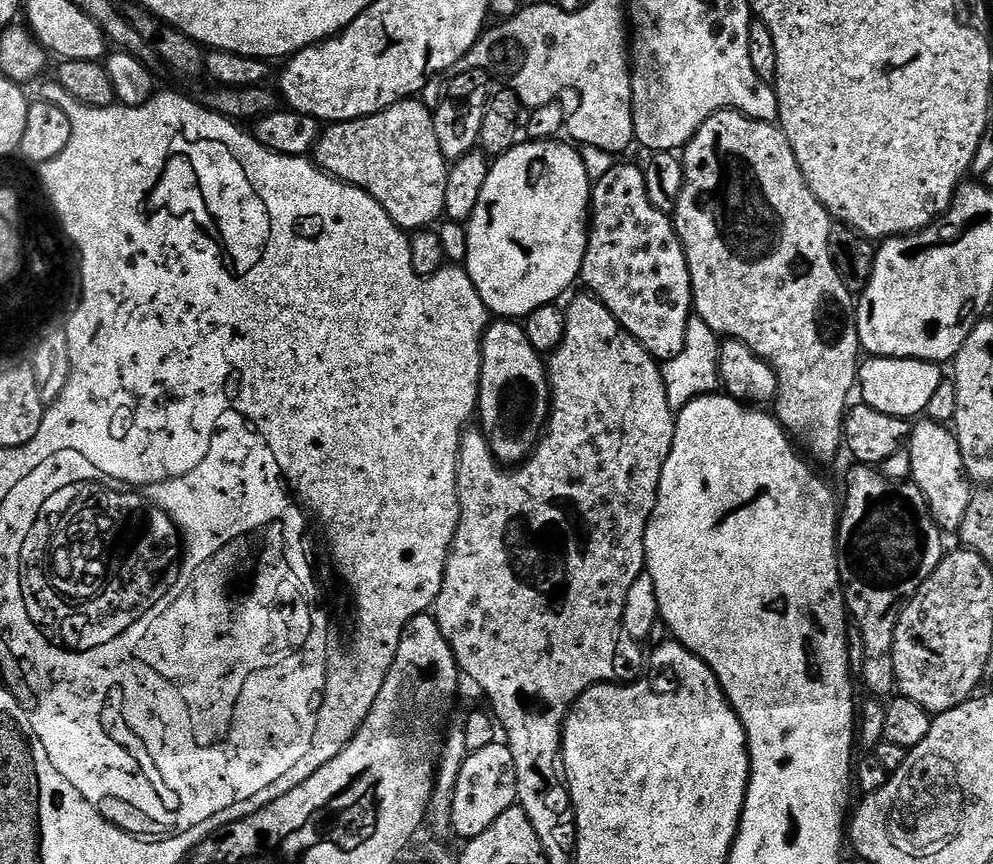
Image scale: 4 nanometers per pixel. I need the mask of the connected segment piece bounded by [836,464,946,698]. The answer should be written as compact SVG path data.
M867 464L852 466L848 472L848 489L844 496L842 492L842 511L836 529L836 557L840 581L844 583L844 607L848 610L851 623L862 634L864 661L859 679L872 691L873 697L888 698L893 695L896 675L892 647L900 611L944 559L944 540L945 533L934 522L926 498L916 484L886 478L875 467Z

